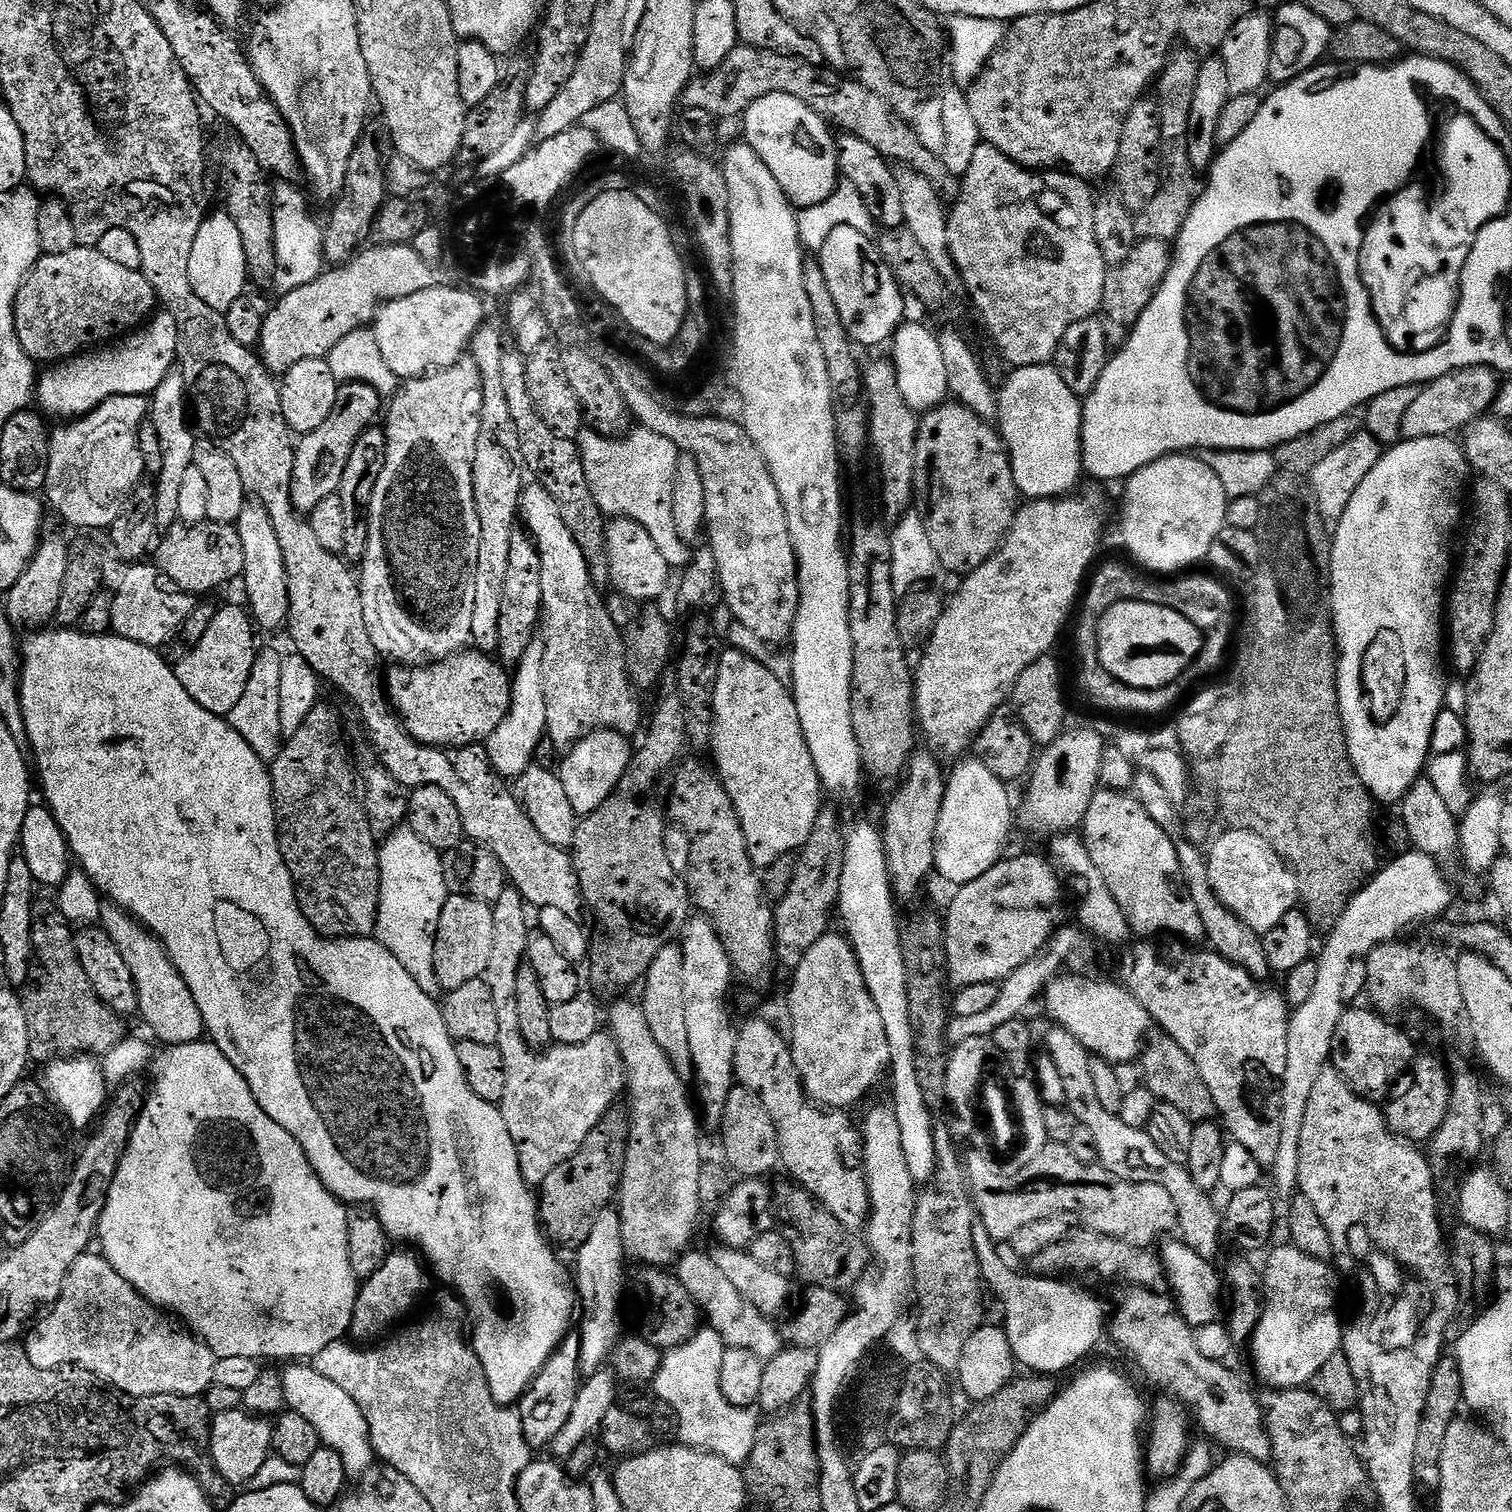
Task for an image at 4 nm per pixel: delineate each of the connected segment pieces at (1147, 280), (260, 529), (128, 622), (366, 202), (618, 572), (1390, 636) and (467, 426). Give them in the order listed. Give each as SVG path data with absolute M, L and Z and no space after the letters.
M1158 238L1136 240L1128 249L1128 257L1109 271L1102 286L1102 302L1098 313L1109 345L1119 346L1128 339L1132 325L1138 322L1156 291L1162 286L1172 265L1172 253L1169 241Z
M246 506L239 514L234 525L237 544L243 552L243 570L241 581L244 580L246 598L255 627L265 628L272 632L276 628L283 629L288 617L288 583L285 578L284 559L278 546L278 540L268 521L268 514L263 507Z
M144 562L133 563L129 567L132 569L121 578L120 585L114 589L111 631L147 648L160 650L177 635L180 624L193 610L194 601L187 592L163 592L162 589L155 588L152 585L153 569L148 569L146 565Z
M367 138L357 140L346 166L344 188L339 196L335 197L333 203L336 205L332 208L332 221L323 229L323 256L329 265L347 264L361 251L362 245L369 239L372 223L376 220L386 199L386 160L383 158L379 146L374 141L367 140Z
M623 518L607 521L603 533L603 543L607 553L607 568L611 587L619 595L632 600L656 600L668 584L670 565L664 559L655 540L643 528Z
M1447 436L1434 438L1401 439L1392 449L1385 451L1380 460L1362 478L1362 486L1354 490L1346 514L1334 526L1330 536L1330 611L1332 630L1336 638L1336 694L1340 707L1340 725L1344 728L1344 742L1348 747L1348 757L1352 759L1352 768L1361 780L1373 801L1395 805L1403 801L1413 784L1421 779L1430 760L1430 738L1444 705L1444 676L1440 673L1440 660L1436 655L1442 652L1442 629L1446 624L1446 589L1450 584L1450 573L1454 568L1454 552L1448 549L1448 543L1456 532L1456 523L1460 520L1460 495L1464 492L1464 483L1470 477L1468 460L1463 447Z
M462 358L454 366L445 368L439 372L433 372L427 378L408 378L403 381L395 389L394 395L396 397L392 400L392 405L388 408L388 421L382 424L382 431L384 434L384 454L382 457L382 463L380 466L380 473L376 479L376 485L372 491L372 496L366 501L366 531L365 531L365 542L364 542L364 559L359 561L358 568L358 587L360 589L360 622L363 627L364 633L368 636L368 643L380 656L385 656L388 660L393 660L391 663L396 666L428 666L433 662L439 662L444 660L448 656L455 656L461 651L470 641L470 622L471 618L468 614L468 603L469 603L469 572L470 572L470 556L464 553L464 504L466 508L466 501L469 499L469 492L471 490L471 462L472 451L475 448L476 439L481 434L480 420L481 410L484 404L483 402L483 385L482 385L482 373L480 374L479 368L476 366L477 361L475 359L468 360L469 358Z

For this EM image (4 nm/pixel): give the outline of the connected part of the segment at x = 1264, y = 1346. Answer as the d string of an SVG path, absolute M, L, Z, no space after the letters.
M1291 1246L1273 1247L1267 1253L1268 1265L1262 1276L1262 1299L1264 1313L1260 1319L1257 1332L1252 1336L1252 1360L1256 1363L1256 1376L1272 1390L1300 1390L1311 1385L1314 1374L1330 1362L1341 1351L1340 1343L1346 1340L1346 1328L1340 1325L1340 1312L1336 1309L1336 1292L1328 1281L1327 1263L1311 1258Z

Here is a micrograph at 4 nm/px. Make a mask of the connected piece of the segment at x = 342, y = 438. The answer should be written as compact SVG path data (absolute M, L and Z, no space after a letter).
M341 383L336 389L334 410L318 430L305 432L295 445L296 457L292 466L292 507L300 514L311 514L322 498L333 495L340 487L344 463L356 441L368 428L373 427L381 395L364 383Z

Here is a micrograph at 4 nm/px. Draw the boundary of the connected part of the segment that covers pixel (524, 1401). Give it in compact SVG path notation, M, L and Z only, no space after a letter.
M569 1334L564 1337L560 1347L548 1359L546 1366L542 1366L540 1373L528 1385L528 1391L515 1405L515 1415L519 1419L520 1429L530 1449L547 1449L552 1440L558 1438L562 1426L566 1426L570 1418L570 1410L574 1410L574 1398L580 1390L581 1378L580 1338L579 1335Z

